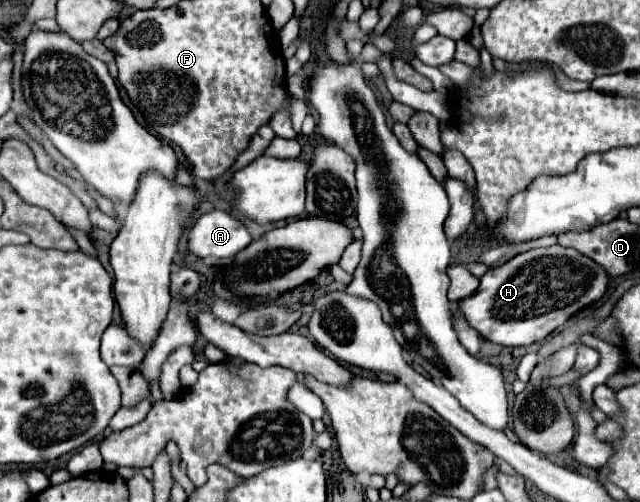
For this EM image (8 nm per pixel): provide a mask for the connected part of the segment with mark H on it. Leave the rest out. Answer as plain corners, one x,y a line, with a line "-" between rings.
561,245
531,249
499,267
491,267
481,277
477,291
459,301
459,313
481,339
503,347
531,345
545,339
577,311
599,301
607,283
607,273
575,249
563,249

